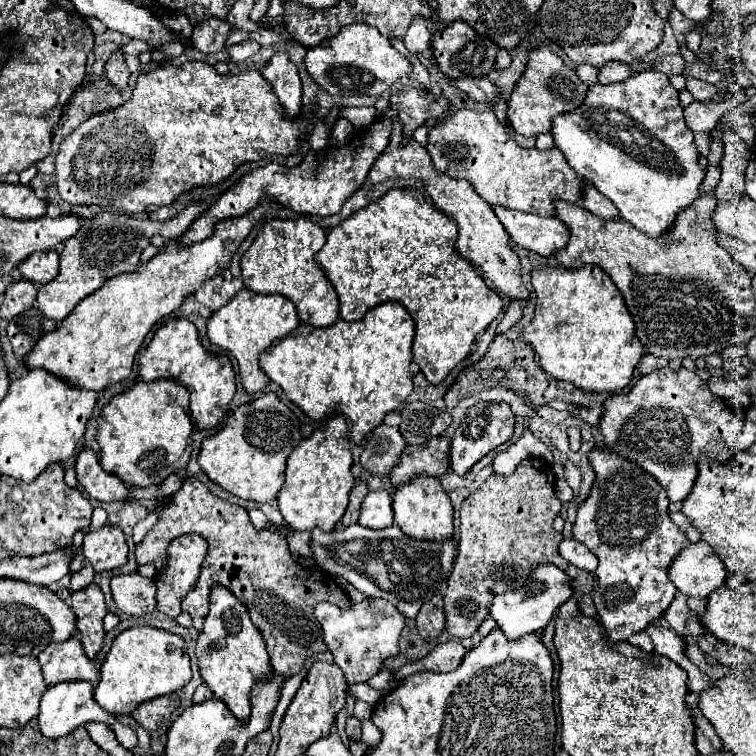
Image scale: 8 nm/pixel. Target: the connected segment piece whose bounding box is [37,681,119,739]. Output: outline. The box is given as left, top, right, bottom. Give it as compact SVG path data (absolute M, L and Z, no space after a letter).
M65 681L65 683L57 683L49 687L41 697L41 713L37 719L39 719L41 733L51 739L69 735L73 729L83 727L89 721L101 721L101 723L111 725L113 729L119 729L119 721L97 705L97 701L93 699L93 685L85 681L73 681L73 683Z

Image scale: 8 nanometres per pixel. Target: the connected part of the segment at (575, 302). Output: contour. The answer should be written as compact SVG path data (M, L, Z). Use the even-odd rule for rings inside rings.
M543 265L533 269L531 283L537 293L537 311L523 337L539 355L543 371L591 393L625 389L633 379L643 347L633 335L633 317L611 277L597 265L579 269Z

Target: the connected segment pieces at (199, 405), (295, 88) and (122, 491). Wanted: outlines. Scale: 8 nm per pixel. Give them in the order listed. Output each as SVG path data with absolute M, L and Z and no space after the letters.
M189 319L165 321L143 349L139 357L139 375L143 381L173 379L191 391L191 417L199 429L213 429L223 419L227 405L235 395L235 373L227 355L209 353L197 335L197 327Z
M277 53L271 61L261 69L261 75L271 83L275 95L283 105L283 113L287 119L295 119L301 115L301 81L297 75L297 67L289 61L285 53Z
M83 449L75 461L77 481L85 487L87 495L91 499L113 503L113 501L127 501L129 499L129 487L117 479L117 475L109 475L97 455L91 449Z

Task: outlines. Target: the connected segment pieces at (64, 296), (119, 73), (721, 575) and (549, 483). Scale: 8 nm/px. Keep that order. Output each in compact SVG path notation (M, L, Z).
M189 201L181 213L167 221L151 221L151 219L139 219L135 215L123 215L123 213L99 213L97 217L85 221L85 225L79 229L79 233L65 241L65 249L59 255L59 275L39 287L37 295L37 307L53 321L63 321L75 305L91 295L95 289L103 287L103 283L119 273L135 271L139 265L141 251L149 245L149 239L153 235L163 235L165 239L181 237L193 221L207 209L207 201Z
M117 49L115 53L111 53L107 65L105 65L105 71L107 71L107 77L111 79L111 83L119 89L123 89L127 85L127 79L129 79L129 69L125 65L125 53L123 49Z
M697 541L697 543L691 543L687 545L679 555L677 559L673 559L671 567L669 567L669 579L671 583L687 597L707 597L711 591L719 589L725 581L727 573L725 573L725 565L721 563L721 559L713 553L713 549L703 543L703 541Z
M525 459L511 475L491 475L471 493L459 509L461 515L461 543L453 571L445 587L445 617L447 631L453 637L471 637L483 623L495 595L521 587L527 575L541 563L553 563L573 577L573 587L579 593L589 593L593 575L565 563L557 555L557 543L563 535L551 525L561 511L561 501L555 495L555 475L545 459Z

